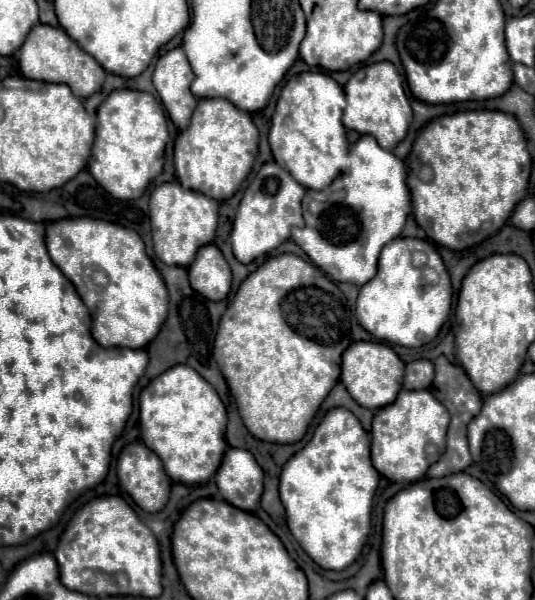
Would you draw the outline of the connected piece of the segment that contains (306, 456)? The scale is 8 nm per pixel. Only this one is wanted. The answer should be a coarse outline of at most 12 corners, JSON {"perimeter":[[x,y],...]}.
{"perimeter":[[330,408],[280,474],[288,528],[326,570],[370,532],[370,436]]}

